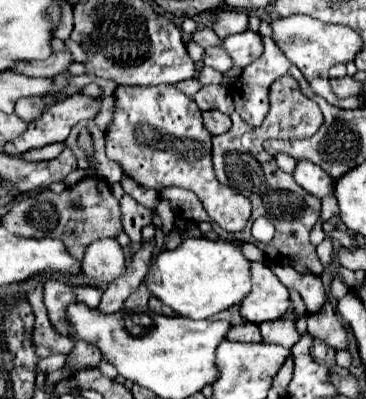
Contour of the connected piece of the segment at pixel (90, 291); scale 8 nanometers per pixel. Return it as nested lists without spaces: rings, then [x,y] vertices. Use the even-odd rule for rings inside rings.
[[[57,278],[45,282],[45,306],[59,334],[69,334],[69,324],[65,324],[65,304],[85,302],[89,306],[99,306],[101,296],[103,290],[97,286],[75,286]]]

